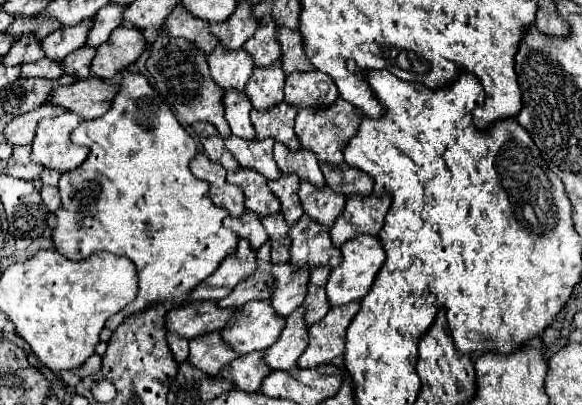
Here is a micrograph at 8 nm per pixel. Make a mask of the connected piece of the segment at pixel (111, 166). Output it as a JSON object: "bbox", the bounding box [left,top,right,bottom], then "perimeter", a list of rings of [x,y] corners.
{"bbox":[52,70,238,330],"perimeter":[[[122,70],[120,74],[118,94],[112,100],[110,110],[96,120],[84,120],[70,134],[72,142],[88,146],[90,154],[82,166],[64,172],[60,178],[58,190],[62,196],[62,208],[56,212],[58,226],[52,232],[54,248],[70,260],[82,260],[98,250],[134,260],[140,276],[138,298],[106,322],[106,328],[110,330],[116,330],[126,314],[142,310],[148,304],[182,302],[186,294],[210,276],[224,256],[234,252],[238,244],[238,236],[222,226],[222,220],[228,216],[226,208],[214,206],[210,200],[210,184],[198,180],[190,172],[190,162],[198,152],[194,138],[178,124],[146,76],[130,70]]]}

